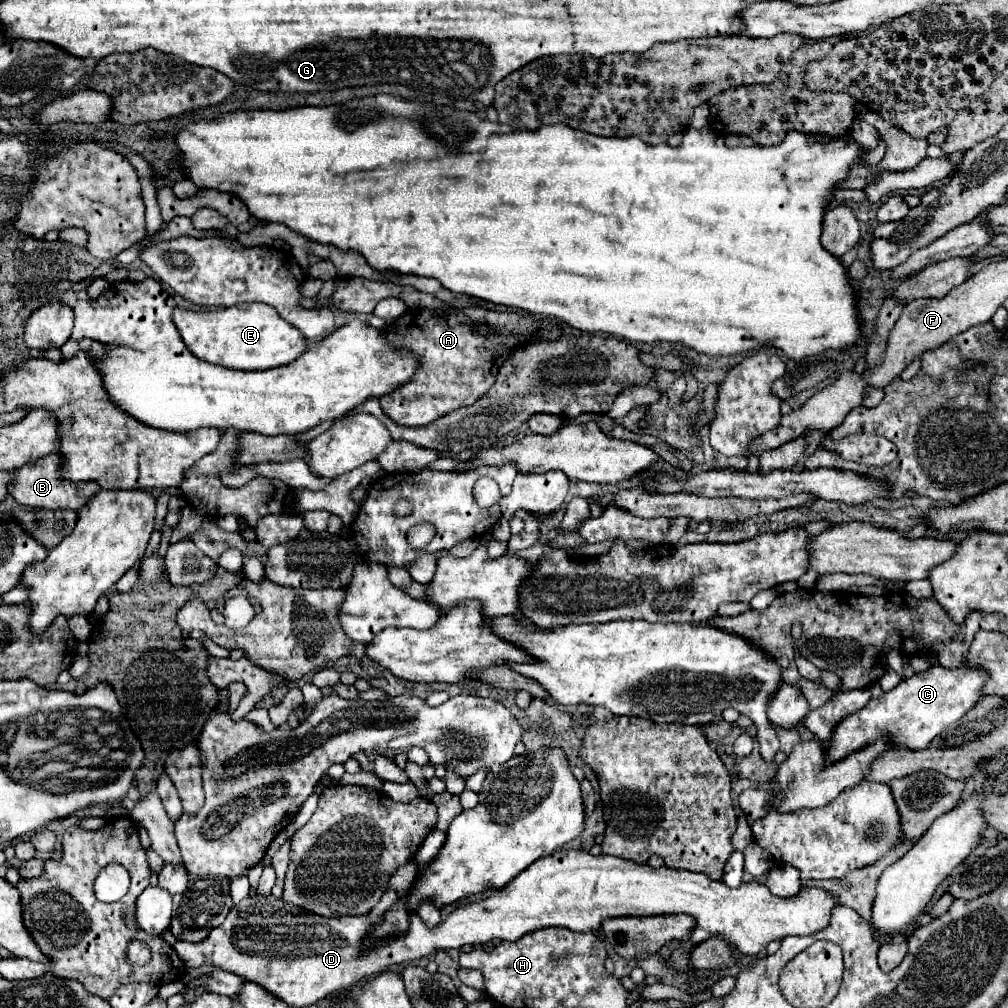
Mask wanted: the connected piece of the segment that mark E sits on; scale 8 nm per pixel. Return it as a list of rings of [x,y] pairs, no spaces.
[[[238,304],[218,312],[190,312],[178,308],[174,322],[184,344],[196,358],[232,370],[270,370],[286,366],[308,348],[304,334],[296,332],[296,328],[282,320],[276,308],[268,304]]]

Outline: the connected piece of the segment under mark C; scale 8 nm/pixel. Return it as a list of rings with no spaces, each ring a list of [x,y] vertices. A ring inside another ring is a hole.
[[[934,664],[930,670],[922,674],[914,674],[910,678],[900,680],[900,684],[872,698],[862,710],[846,716],[834,730],[832,740],[828,742],[832,748],[832,760],[836,756],[844,756],[844,752],[854,752],[864,744],[864,740],[872,740],[876,732],[892,732],[892,740],[896,746],[922,750],[950,724],[958,722],[970,708],[974,708],[980,698],[984,696],[982,688],[988,682],[988,672],[976,666],[958,666],[958,668],[944,668]]]

